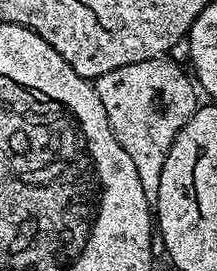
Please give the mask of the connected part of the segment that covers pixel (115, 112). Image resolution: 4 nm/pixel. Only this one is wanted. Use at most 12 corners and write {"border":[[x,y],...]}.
{"border":[[167,56],[94,82],[157,204],[170,146],[200,102]]}

